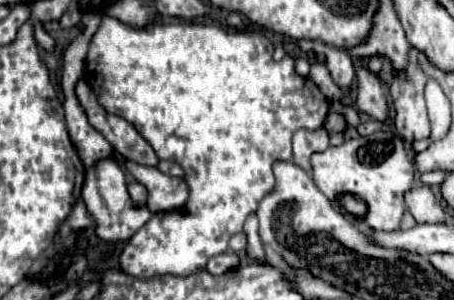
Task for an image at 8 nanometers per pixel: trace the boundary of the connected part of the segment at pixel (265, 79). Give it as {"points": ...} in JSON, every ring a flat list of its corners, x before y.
{"points":[[103,16,99,22,99,28,95,32,95,36,91,38,89,44,89,52,85,58,85,74,93,74,93,90,99,92,99,104,115,114,125,118,129,124,135,126,135,130,153,146,155,154,161,160,175,160,183,172,185,172,185,182,187,182,187,174,189,174,189,198,187,202,177,208,177,210,169,210,169,212,155,212,147,224,143,224,125,244,125,248,119,254,119,262,123,272,145,280,151,278,155,274,173,274,173,276,189,276,195,274,199,270,203,270,209,262,209,258,227,252,227,242,233,234,241,232,241,226,245,222,245,218,249,214,253,214,259,206,259,202,271,194,275,190,275,178,273,178,273,164,283,160,283,162,291,162,293,160,293,150,291,150,291,138,297,130,319,130,323,126,323,120,327,118,329,112,329,100,325,98,325,94,317,88,317,84,311,78,299,76,295,72,295,60,291,56,285,56,281,62,273,60,273,46,271,42,259,34,259,32,231,32,219,25,206,24,153,24,147,26,143,30,135,30,135,28,127,28,125,24,121,24,119,20,115,20,113,16]]}

